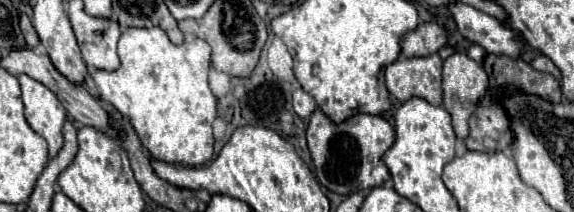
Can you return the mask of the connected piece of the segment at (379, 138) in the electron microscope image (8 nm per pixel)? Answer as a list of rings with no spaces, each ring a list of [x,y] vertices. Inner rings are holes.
[[[315,109],[307,125],[307,145],[313,159],[315,175],[321,185],[333,193],[351,195],[383,185],[391,175],[381,161],[383,153],[393,145],[395,131],[379,115],[355,113],[343,123],[333,123],[321,109]]]

